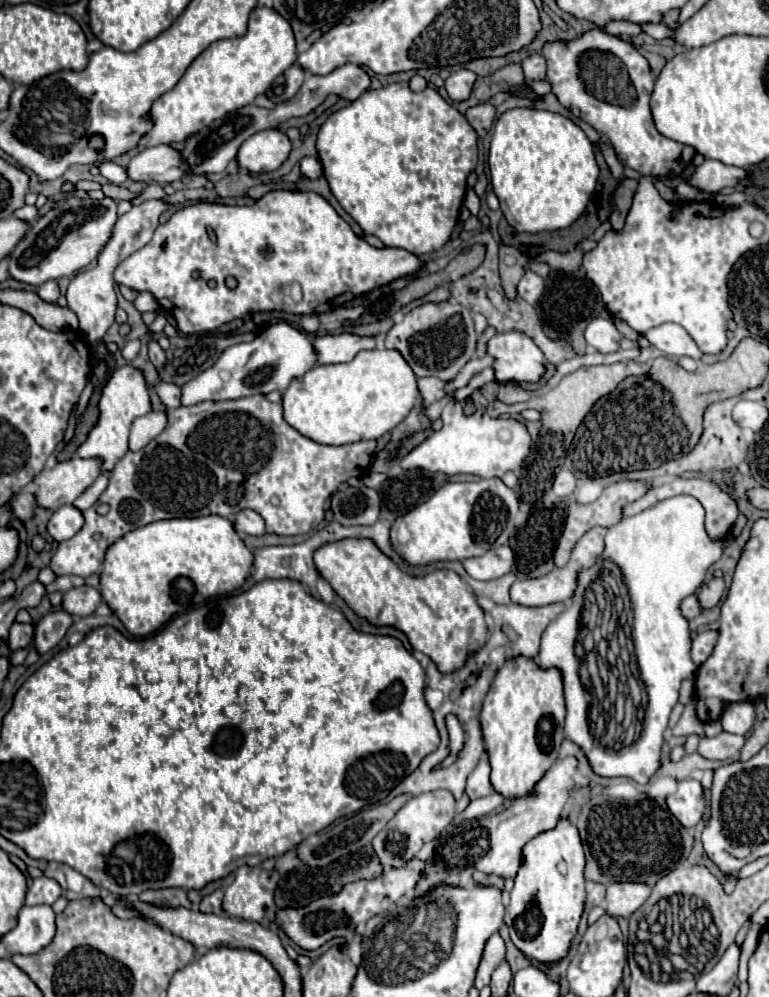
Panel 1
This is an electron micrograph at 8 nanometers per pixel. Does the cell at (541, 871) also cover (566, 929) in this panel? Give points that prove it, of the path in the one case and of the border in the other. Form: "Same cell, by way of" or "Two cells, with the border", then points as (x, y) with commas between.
Same cell, by way of (556, 932)

